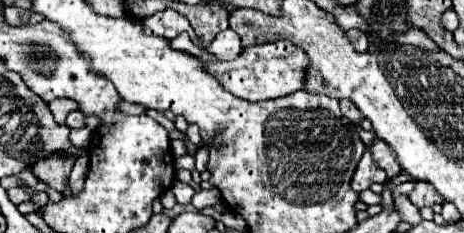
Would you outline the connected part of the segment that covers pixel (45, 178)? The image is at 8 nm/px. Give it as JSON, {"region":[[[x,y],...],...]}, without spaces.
{"region":[[[51,156],[49,160],[37,162],[33,166],[33,174],[37,180],[45,182],[49,188],[63,194],[67,190],[71,168],[73,168],[73,160],[61,160],[61,156]]]}

